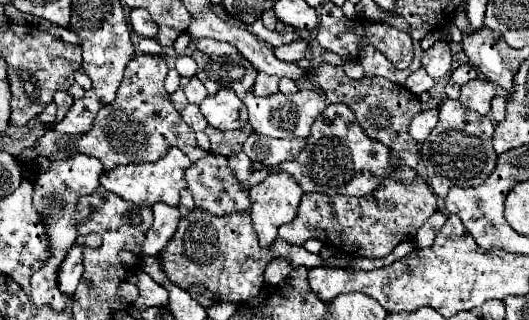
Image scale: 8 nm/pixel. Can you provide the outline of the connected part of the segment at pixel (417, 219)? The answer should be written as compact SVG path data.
M417 176L411 184L385 178L379 188L367 198L327 196L317 192L303 194L293 222L283 224L279 228L279 236L297 246L301 246L309 238L317 238L321 242L329 240L329 246L333 246L335 252L345 254L347 258L383 258L399 242L413 242L417 230L433 212L437 212L437 196L431 192L431 186L421 176Z

